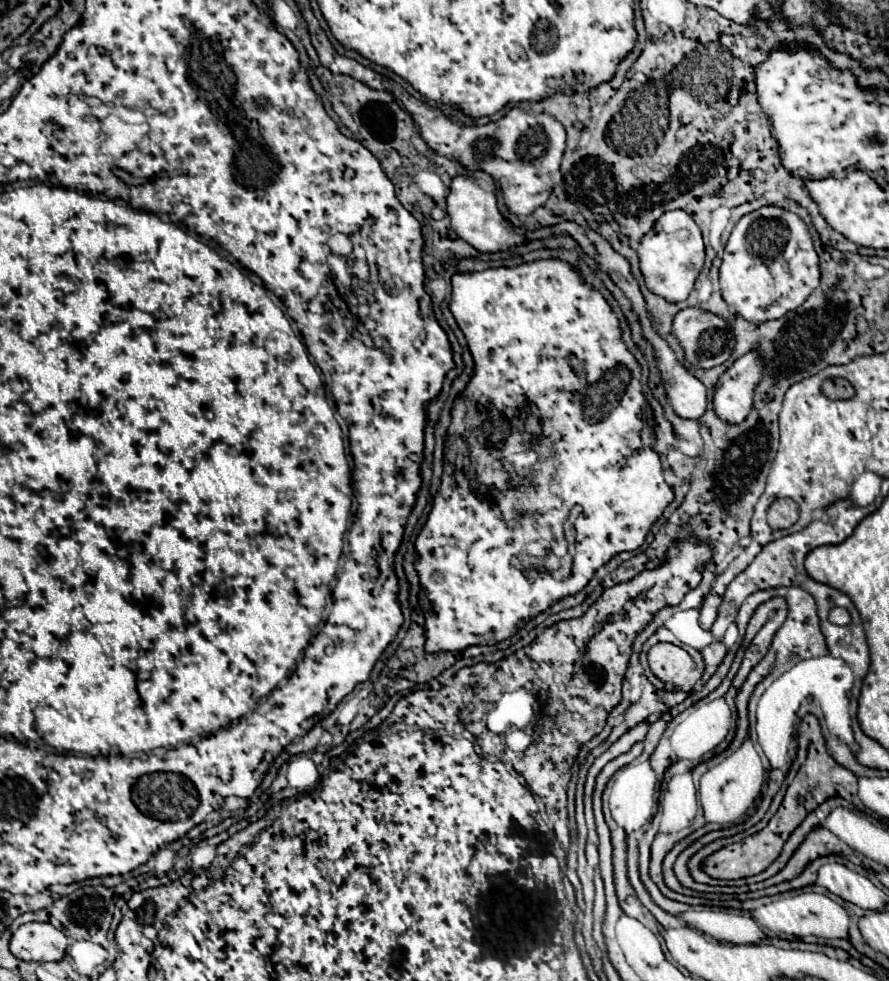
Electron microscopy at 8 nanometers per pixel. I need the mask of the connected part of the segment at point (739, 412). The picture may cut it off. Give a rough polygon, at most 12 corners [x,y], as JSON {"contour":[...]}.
{"contour":[[749,351],[719,377],[715,415],[729,425],[751,411],[761,361]]}

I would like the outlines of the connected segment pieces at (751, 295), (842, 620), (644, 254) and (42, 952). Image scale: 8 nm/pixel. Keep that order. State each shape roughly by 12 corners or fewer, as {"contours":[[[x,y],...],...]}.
{"contours":[[[761,207],[735,225],[721,295],[763,323],[819,285],[805,223]],[[835,607],[829,621],[835,625],[847,625],[851,621],[847,609]],[[685,211],[663,213],[637,255],[647,289],[689,297],[705,247]],[[51,923],[11,937],[21,961],[61,961],[67,937]]]}

